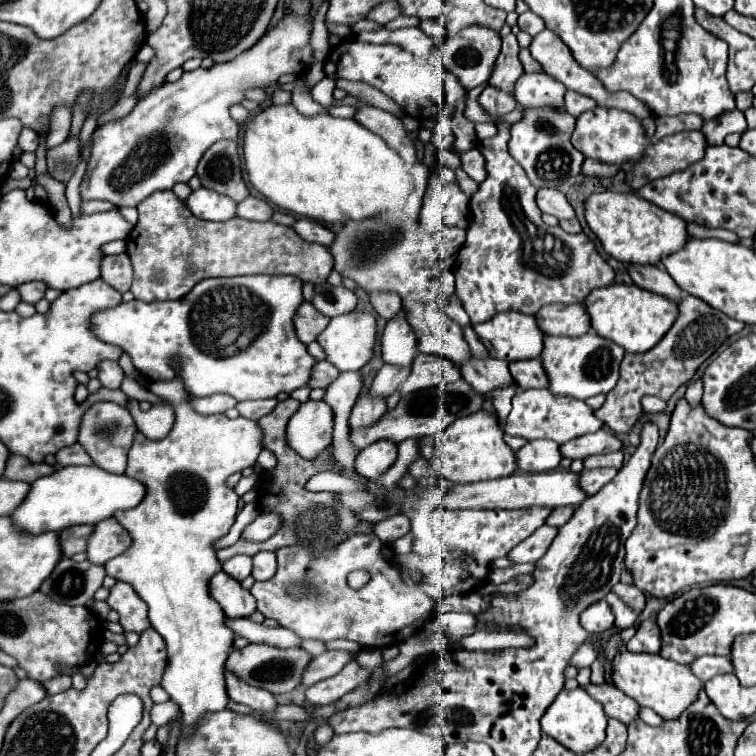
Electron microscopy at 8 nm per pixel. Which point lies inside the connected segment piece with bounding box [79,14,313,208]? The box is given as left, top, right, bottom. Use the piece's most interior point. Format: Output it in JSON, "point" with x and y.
{"point":[159,144]}

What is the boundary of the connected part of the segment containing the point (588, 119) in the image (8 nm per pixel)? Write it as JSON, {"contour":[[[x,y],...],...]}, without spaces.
{"contour":[[[597,106],[595,110],[583,112],[577,118],[577,126],[573,132],[573,146],[579,152],[583,152],[587,158],[595,158],[607,164],[625,164],[625,170],[629,170],[633,162],[643,156],[647,140],[645,140],[645,130],[637,118],[615,108]]]}

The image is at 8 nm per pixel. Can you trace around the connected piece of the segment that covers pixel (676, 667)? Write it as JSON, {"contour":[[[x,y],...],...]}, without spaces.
{"contour":[[[623,652],[613,658],[611,682],[627,696],[631,696],[639,706],[653,708],[663,720],[679,718],[679,714],[691,702],[695,702],[703,686],[699,678],[695,678],[695,674],[691,674],[691,670],[683,664],[667,660],[661,654],[633,654],[633,652]]]}

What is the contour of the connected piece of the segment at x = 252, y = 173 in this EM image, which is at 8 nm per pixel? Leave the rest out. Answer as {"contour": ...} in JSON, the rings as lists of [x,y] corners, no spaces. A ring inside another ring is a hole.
{"contour":[[[293,104],[267,106],[265,110],[259,110],[249,116],[243,132],[243,158],[249,182],[269,202],[293,214],[329,224],[335,222],[343,224],[347,220],[369,218],[371,214],[381,214],[389,210],[389,206],[395,202],[401,202],[397,204],[397,212],[403,212],[407,218],[416,220],[429,179],[429,170],[422,161],[418,160],[409,174],[409,168],[399,158],[399,154],[395,154],[395,150],[391,150],[377,134],[371,134],[365,126],[359,126],[359,122],[355,122],[353,118],[351,120],[333,118],[327,112],[303,116],[295,110]]]}

